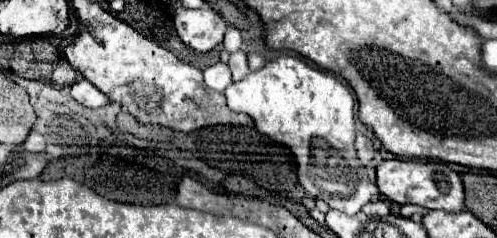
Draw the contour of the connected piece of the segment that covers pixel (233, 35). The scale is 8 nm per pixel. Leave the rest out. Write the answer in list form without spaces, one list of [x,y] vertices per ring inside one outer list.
[[[228,26],[226,28],[226,36],[224,36],[224,50],[226,52],[238,52],[240,48],[242,48],[242,34],[240,34],[240,30],[238,28],[234,28],[234,26]]]

